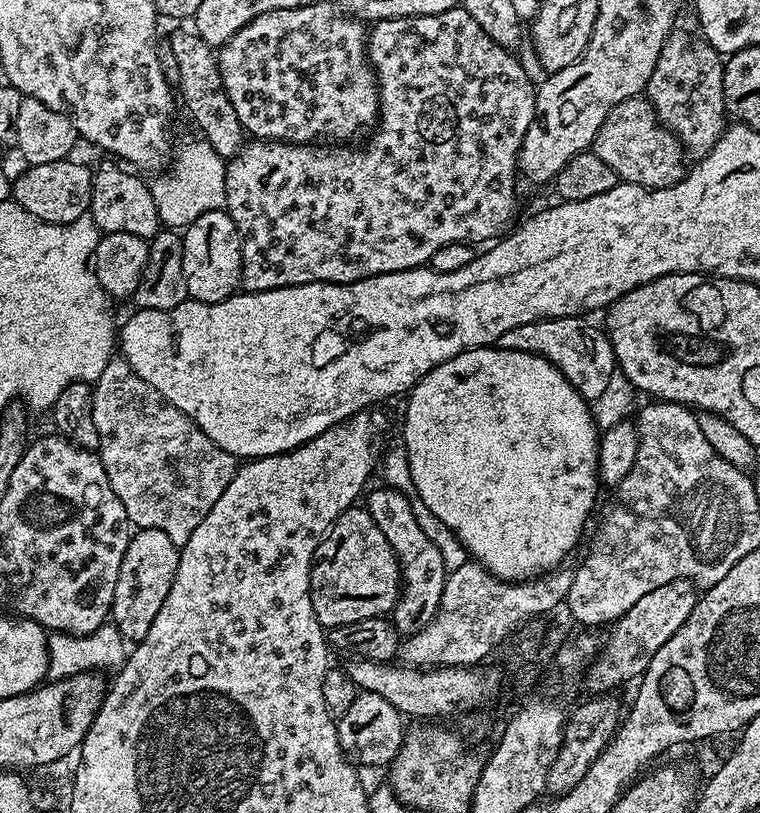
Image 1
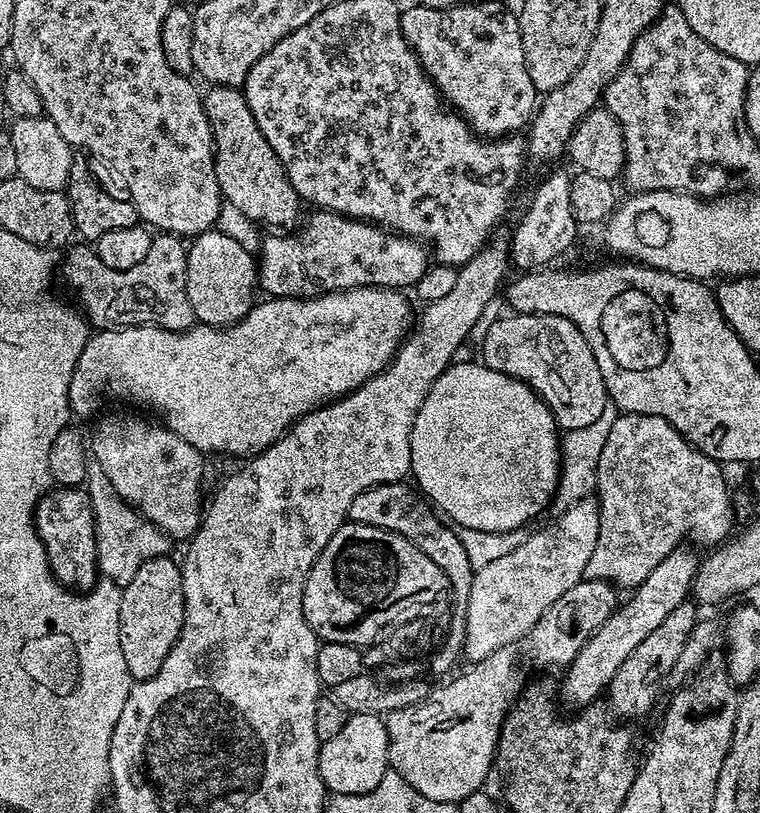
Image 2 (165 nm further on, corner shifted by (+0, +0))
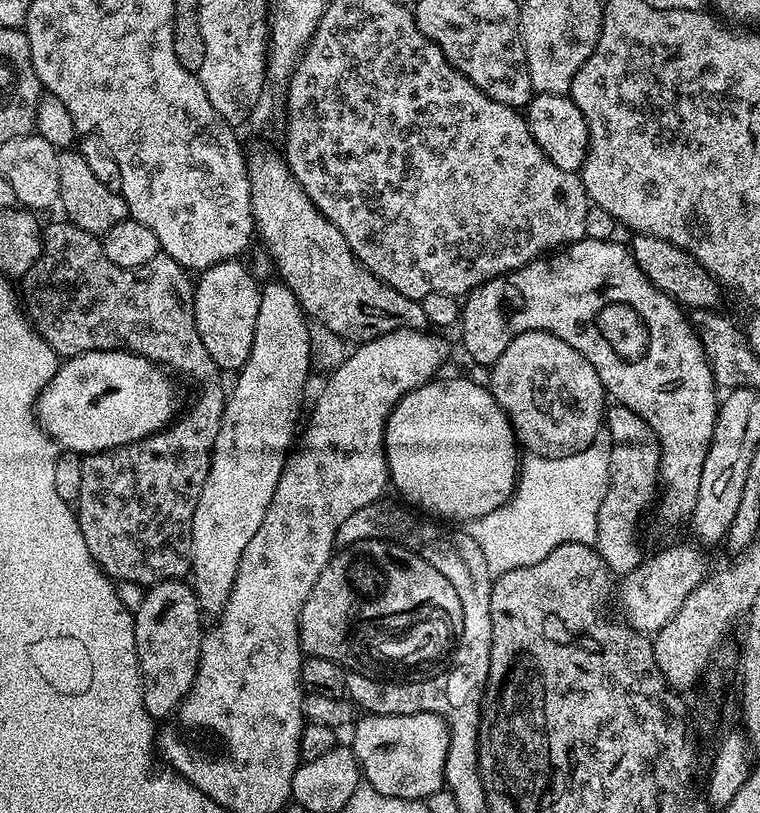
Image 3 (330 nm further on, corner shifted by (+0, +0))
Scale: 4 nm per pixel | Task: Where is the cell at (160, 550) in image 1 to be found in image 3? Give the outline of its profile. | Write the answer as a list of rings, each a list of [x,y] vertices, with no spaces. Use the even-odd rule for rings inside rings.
[[[183,579],[163,580],[161,584],[151,585],[145,592],[148,593],[140,609],[137,607],[134,612],[134,638],[140,680],[144,683],[144,705],[153,721],[160,722],[171,717],[177,706],[188,697],[198,674],[202,609],[196,601],[195,591]]]

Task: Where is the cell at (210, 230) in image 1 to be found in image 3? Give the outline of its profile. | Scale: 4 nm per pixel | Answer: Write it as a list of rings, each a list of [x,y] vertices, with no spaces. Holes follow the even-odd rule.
[[[239,259],[227,260],[215,264],[199,273],[194,284],[196,297],[194,298],[194,314],[196,315],[196,329],[202,338],[202,346],[206,346],[206,354],[215,362],[217,369],[233,368],[239,370],[250,358],[250,350],[254,346],[254,322],[258,322],[258,302],[262,291],[251,267]]]

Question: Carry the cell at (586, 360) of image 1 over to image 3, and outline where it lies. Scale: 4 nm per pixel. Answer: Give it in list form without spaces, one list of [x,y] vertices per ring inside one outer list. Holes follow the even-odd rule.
[[[549,332],[518,334],[491,365],[493,398],[508,416],[525,453],[570,458],[594,442],[606,420],[606,393],[594,366]]]

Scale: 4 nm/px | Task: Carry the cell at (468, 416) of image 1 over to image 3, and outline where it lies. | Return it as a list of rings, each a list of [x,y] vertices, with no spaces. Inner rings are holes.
[[[433,378],[427,384],[423,384],[422,387],[415,388],[410,394],[403,396],[394,406],[394,410],[388,419],[388,425],[384,427],[384,455],[388,458],[388,474],[391,487],[393,489],[396,487],[405,496],[403,499],[409,505],[415,506],[417,509],[425,508],[425,510],[420,510],[428,514],[435,514],[437,517],[449,516],[452,519],[449,521],[452,522],[465,522],[478,516],[488,515],[502,507],[506,501],[511,500],[512,492],[516,488],[516,477],[518,475],[518,455],[516,456],[518,441],[516,439],[516,431],[512,429],[508,416],[502,410],[502,406],[498,406],[498,402],[493,398],[491,391],[485,385],[483,388],[482,385],[475,384],[472,380],[440,379]]]

